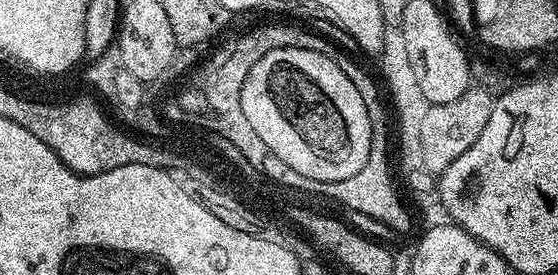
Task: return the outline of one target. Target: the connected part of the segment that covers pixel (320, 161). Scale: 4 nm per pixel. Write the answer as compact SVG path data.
M281 48L264 54L244 78L240 106L267 152L288 162L308 182L340 182L368 162L372 122L368 122L364 98L352 86L352 78L316 50Z

